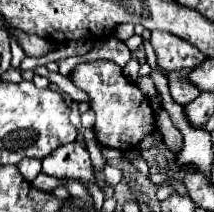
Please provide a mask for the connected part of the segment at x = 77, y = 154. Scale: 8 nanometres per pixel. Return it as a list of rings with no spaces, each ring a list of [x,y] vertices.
[[[67,144],[43,160],[43,172],[55,178],[79,178],[95,182],[89,152],[79,144]]]

